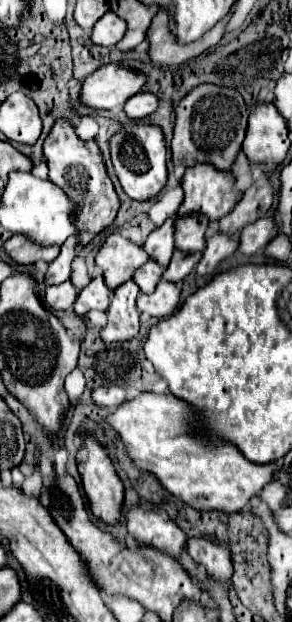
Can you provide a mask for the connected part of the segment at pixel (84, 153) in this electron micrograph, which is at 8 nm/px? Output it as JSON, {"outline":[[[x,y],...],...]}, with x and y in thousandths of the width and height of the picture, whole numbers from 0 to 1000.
{"outline":[[[199,190],[158,225],[158,260],[171,270],[171,289],[205,299],[240,315],[240,322],[253,322],[253,328],[267,328],[260,354],[274,367],[274,392],[301,392],[342,370],[384,360],[411,334],[336,232],[322,225],[274,225],[253,212],[253,203],[233,193]]]}

